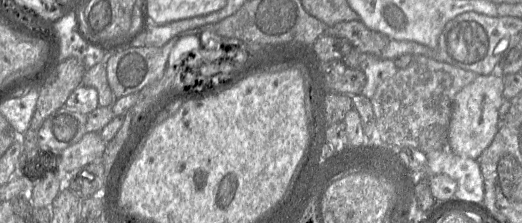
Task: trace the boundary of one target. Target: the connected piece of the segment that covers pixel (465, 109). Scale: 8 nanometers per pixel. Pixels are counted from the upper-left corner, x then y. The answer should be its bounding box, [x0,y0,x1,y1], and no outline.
[448,71,503,159]

